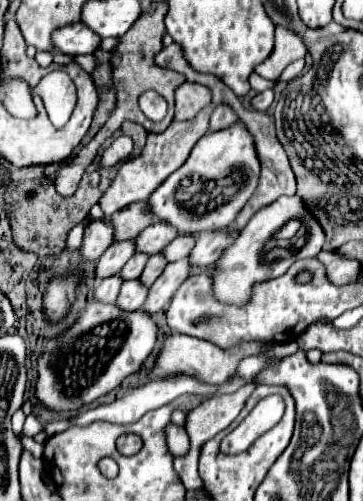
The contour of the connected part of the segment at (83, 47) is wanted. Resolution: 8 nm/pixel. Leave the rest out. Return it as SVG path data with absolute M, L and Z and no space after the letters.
M75 22L69 26L63 26L53 32L53 42L59 52L65 54L95 54L101 48L99 34L93 34L93 30L87 30L83 22Z

